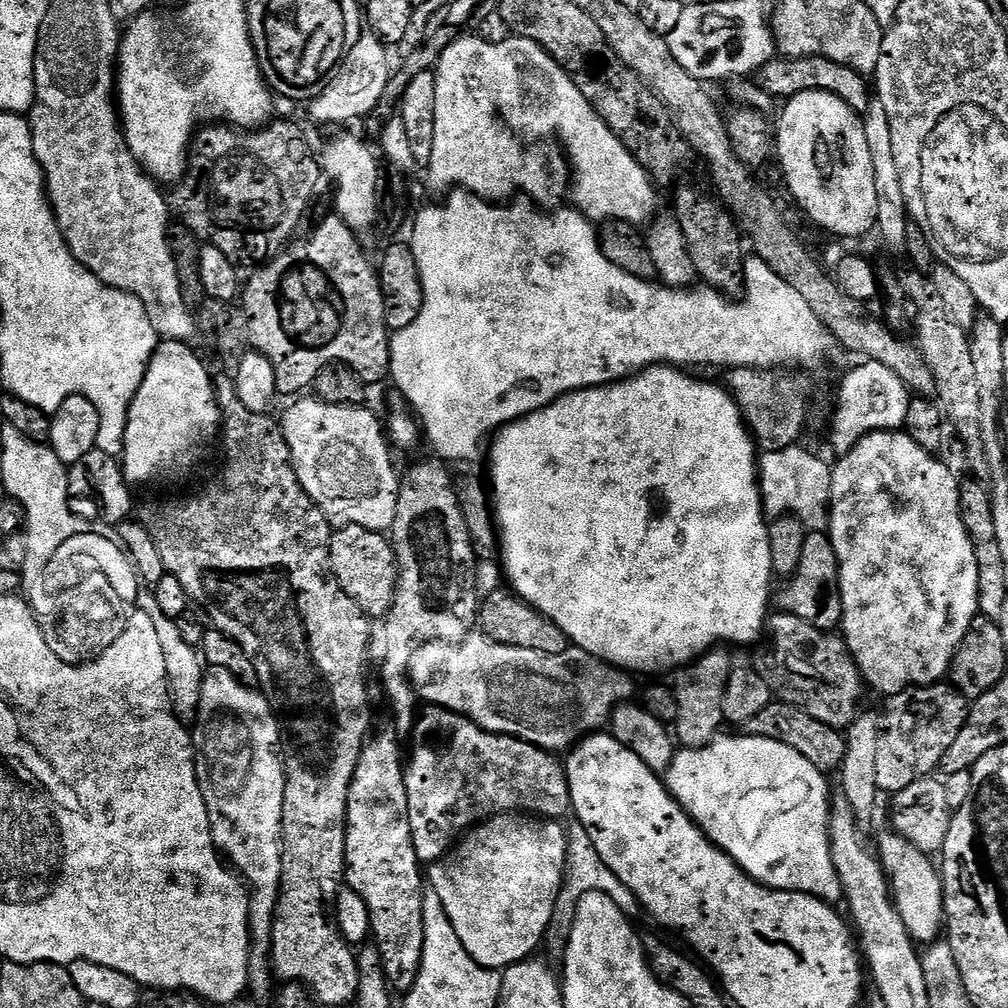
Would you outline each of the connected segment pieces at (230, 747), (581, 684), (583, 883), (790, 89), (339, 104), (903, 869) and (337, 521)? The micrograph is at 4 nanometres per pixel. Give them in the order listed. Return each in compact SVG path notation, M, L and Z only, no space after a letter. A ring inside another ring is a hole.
M212 670L204 677L202 686L202 702L200 703L200 713L196 715L196 723L192 732L192 745L196 748L196 773L198 774L198 786L202 790L202 798L206 802L206 810L210 818L210 830L216 843L216 850L221 857L226 858L227 863L242 877L249 893L248 901L248 931L252 933L252 959L248 966L248 988L258 999L264 1000L268 996L268 991L272 988L274 973L270 967L270 949L272 946L272 924L276 921L276 903L280 901L280 879L282 878L282 850L284 849L282 834L282 802L284 801L284 762L282 759L282 743L280 744L280 732L282 724L278 719L277 713L273 712L268 705L268 699L264 693L255 687L243 684L233 672L223 670Z
M473 634L459 642L431 640L412 656L410 669L413 689L425 705L449 708L487 732L516 736L553 754L563 753L584 737L599 733L603 729L600 727L611 721L616 709L633 699L631 678L625 669L616 668L575 646L569 646L562 654L538 654L538 650L502 646L483 634Z
M572 822L572 825L570 823L567 825L566 831L568 834L568 862L564 866L564 886L556 899L552 925L548 927L546 937L546 944L549 944L556 954L563 953L567 945L568 935L574 926L576 907L582 894L598 892L608 886L604 884L612 884L610 895L616 904L627 911L629 917L636 918L636 915L641 915L642 912L638 898L632 893L630 886L623 884L618 878L618 874L614 874L614 870L610 870L610 866L606 866L606 862L602 862L602 858L598 858L598 850L594 850L594 842L590 842L590 834L586 834L584 827L578 822Z
M780 56L766 62L759 72L755 73L755 83L768 93L769 97L789 98L802 94L803 91L829 92L842 102L853 108L856 113L863 114L868 111L869 104L873 103L874 92L869 81L858 70L846 66L842 62L834 62L830 58L821 56L803 56L792 58L791 56Z
M362 34L358 42L354 42L354 50L346 54L336 72L334 82L326 86L318 98L310 101L312 116L320 124L344 124L347 120L363 121L378 106L382 94L386 90L390 79L390 67L388 68L388 52L384 41L371 34Z
M888 830L888 833L880 840L878 844L878 855L880 865L884 868L888 876L888 887L892 889L892 901L896 904L898 914L902 914L902 922L906 924L906 930L917 945L927 946L933 942L939 941L942 936L942 929L945 927L944 919L944 881L941 873L932 865L933 857L927 852L918 850L906 838L897 836L895 831Z
M319 398L304 399L289 403L292 405L285 410L284 420L282 419L284 437L290 446L292 465L298 474L298 482L302 482L308 497L324 511L324 517L333 529L357 524L366 526L368 530L387 533L398 510L400 476L392 465L393 449L382 427L381 417L379 420L368 406L327 404Z

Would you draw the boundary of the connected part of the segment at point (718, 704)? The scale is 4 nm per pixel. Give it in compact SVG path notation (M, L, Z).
M717 646L692 663L685 664L675 673L678 718L674 725L674 736L684 748L706 747L721 735L723 728L720 727L725 727L722 698L726 694L726 682L730 682L730 674L734 667L734 661L728 652L731 651L727 647Z

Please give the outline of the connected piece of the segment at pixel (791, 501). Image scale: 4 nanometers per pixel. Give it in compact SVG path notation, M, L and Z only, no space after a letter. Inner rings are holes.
M802 447L765 452L759 457L758 483L764 515L768 518L790 515L798 518L809 530L824 530L832 506L832 468L822 457Z

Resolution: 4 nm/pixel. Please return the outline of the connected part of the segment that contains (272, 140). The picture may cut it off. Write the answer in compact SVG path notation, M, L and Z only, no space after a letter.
M278 120L259 130L241 130L231 126L201 127L192 141L187 173L171 189L172 196L170 192L171 215L175 219L177 216L184 223L181 225L197 240L222 250L222 254L237 266L256 266L267 261L297 235L296 227L316 196L320 176L322 180L321 161L317 153L316 156L312 153L303 130L288 120Z

